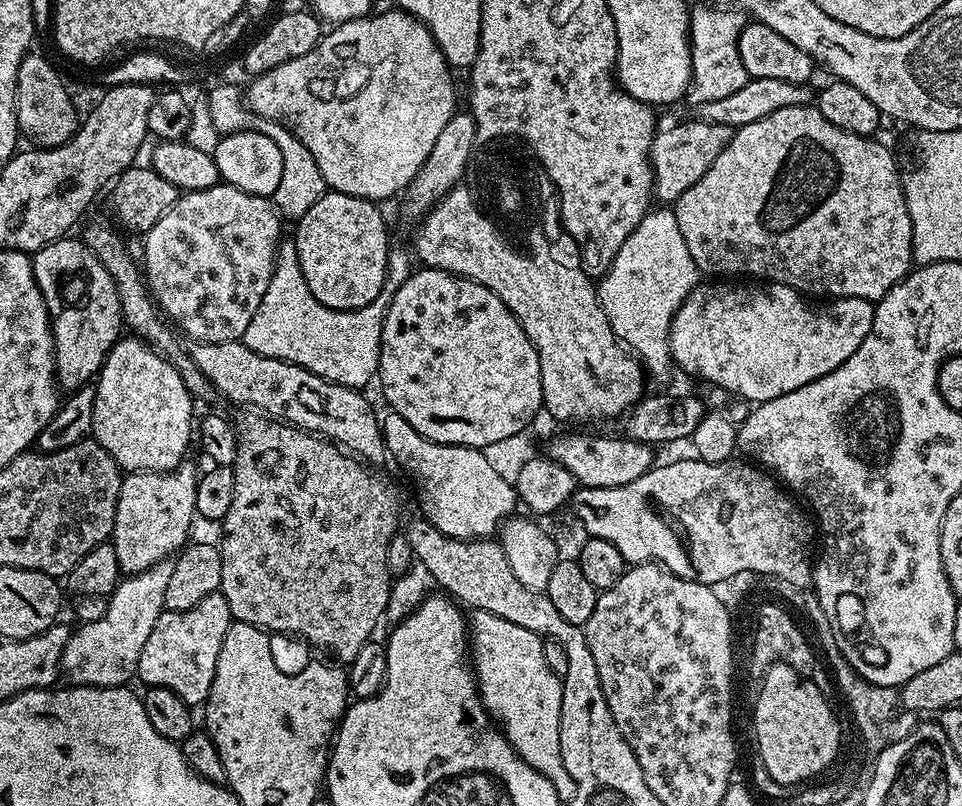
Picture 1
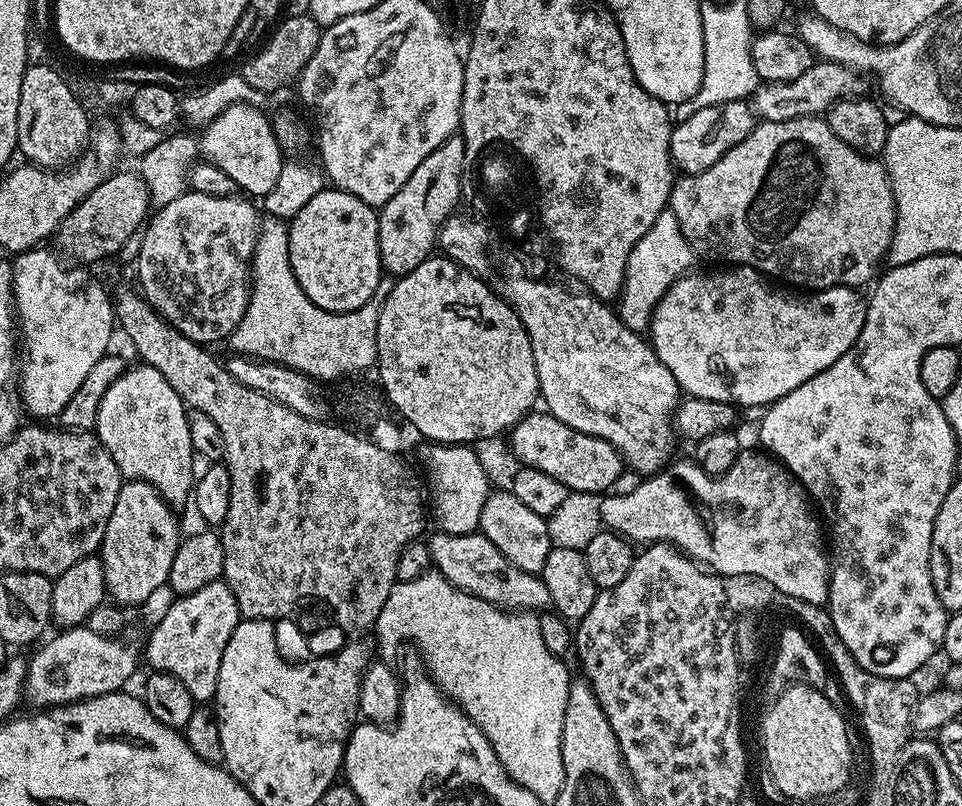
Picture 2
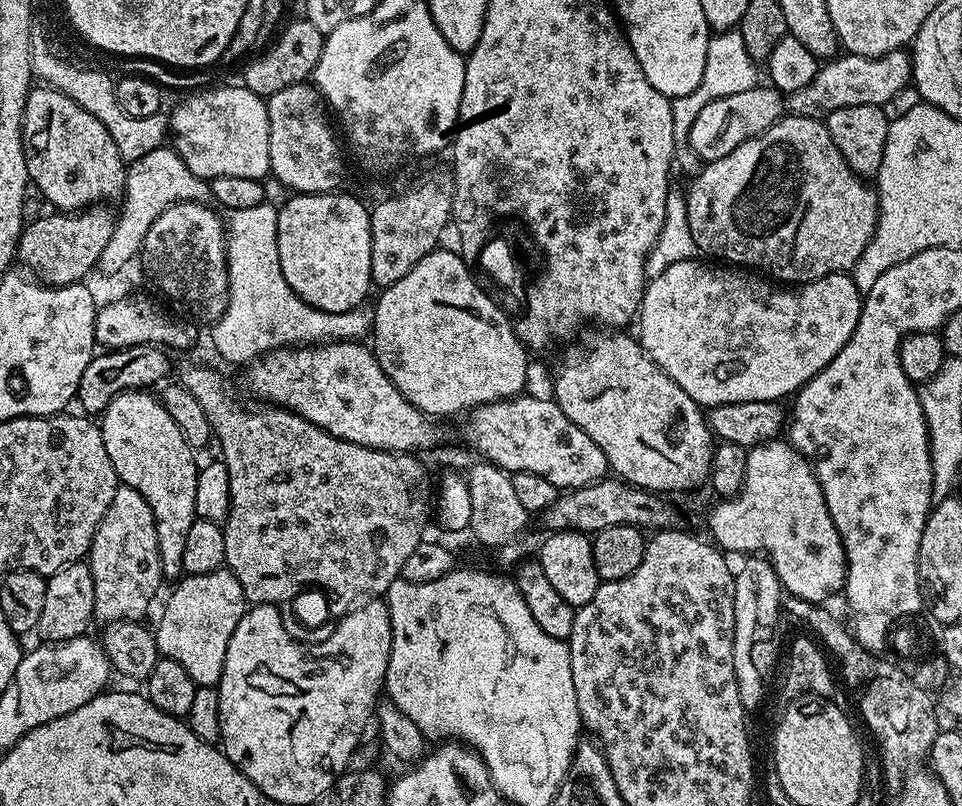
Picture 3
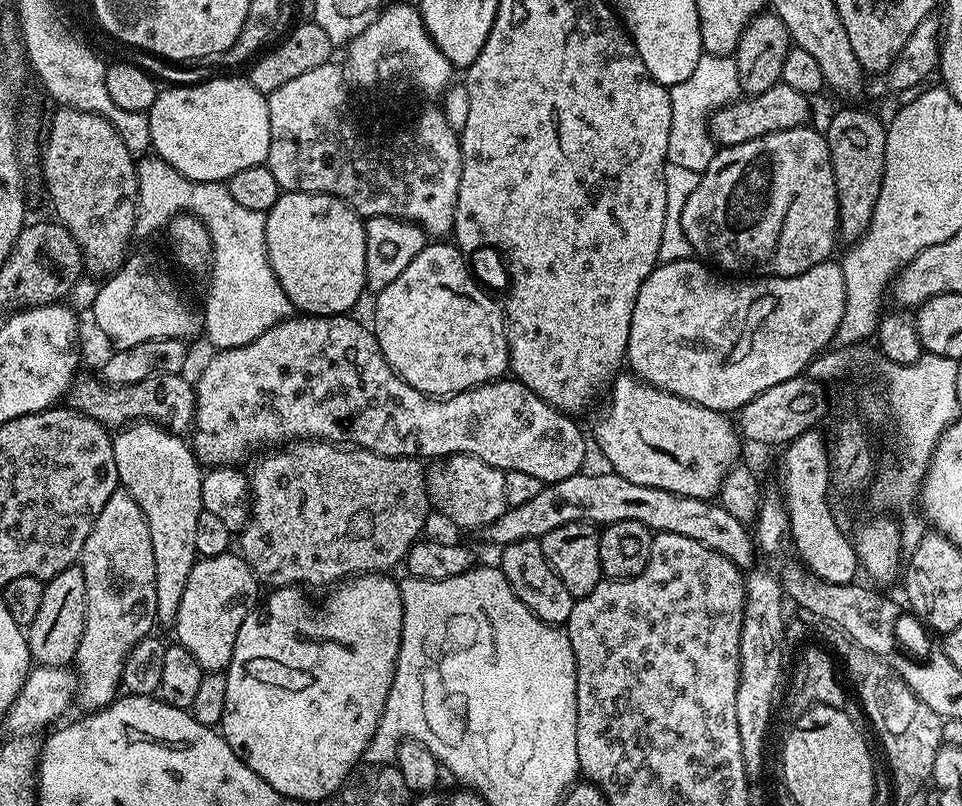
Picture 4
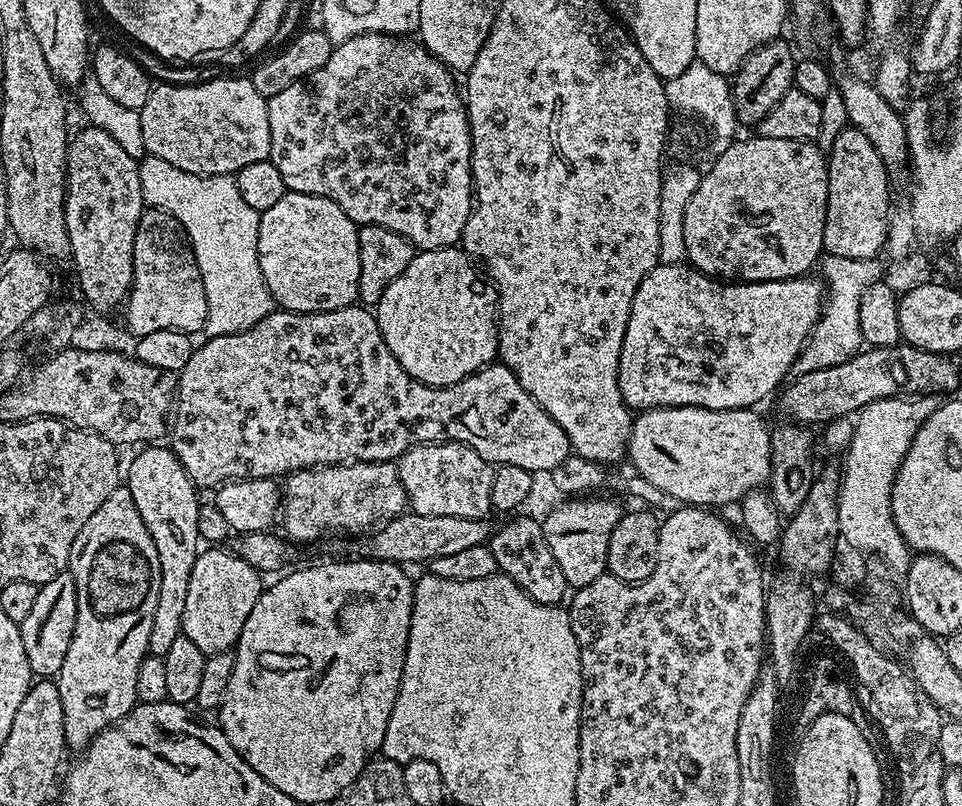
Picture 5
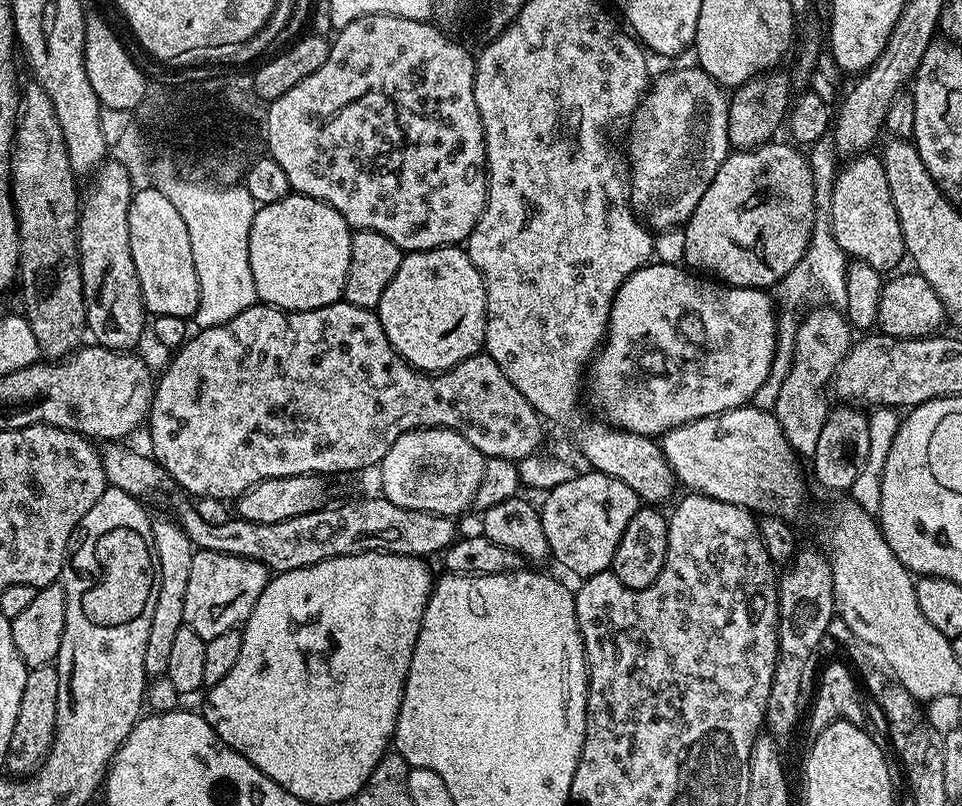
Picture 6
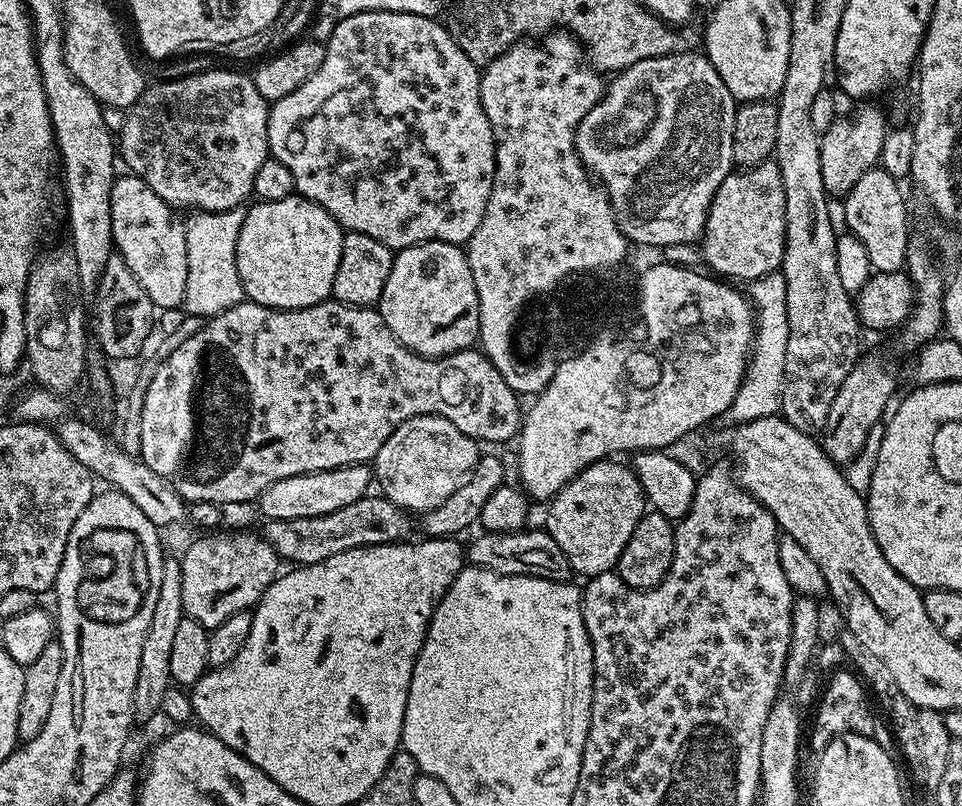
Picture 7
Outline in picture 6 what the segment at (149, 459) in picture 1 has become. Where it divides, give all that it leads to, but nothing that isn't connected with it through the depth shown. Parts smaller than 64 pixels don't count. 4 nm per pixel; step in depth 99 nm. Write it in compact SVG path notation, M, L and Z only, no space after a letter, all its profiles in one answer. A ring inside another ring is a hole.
M175 519L156 520L152 525L152 537L156 547L156 559L160 573L160 589L158 590L158 606L154 606L154 622L150 622L150 638L146 638L146 674L150 678L167 673L170 666L170 650L178 630L185 627L184 603L186 602L186 586L190 583L190 568L194 545L184 532L184 527Z

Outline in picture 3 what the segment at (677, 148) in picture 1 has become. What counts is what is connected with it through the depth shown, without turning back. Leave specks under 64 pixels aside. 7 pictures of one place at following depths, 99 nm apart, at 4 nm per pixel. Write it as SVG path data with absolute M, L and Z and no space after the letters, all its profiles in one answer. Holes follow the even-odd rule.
M757 86L750 90L742 90L742 94L718 98L710 102L710 106L704 107L698 118L694 118L694 126L690 126L688 135L688 146L701 162L726 158L730 150L734 150L750 138L762 135L770 126L777 124L785 112L785 93L771 86Z

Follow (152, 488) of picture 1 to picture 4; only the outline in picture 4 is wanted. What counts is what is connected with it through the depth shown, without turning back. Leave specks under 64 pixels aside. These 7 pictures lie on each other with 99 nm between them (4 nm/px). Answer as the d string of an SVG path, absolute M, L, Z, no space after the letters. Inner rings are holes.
M117 490L108 499L106 506L102 506L102 514L98 514L90 530L90 538L86 538L80 551L78 566L86 578L86 618L82 642L78 646L74 661L76 700L84 710L95 710L105 708L117 699L122 688L122 670L130 650L158 624L154 590L154 546L150 546L150 530L146 526L146 518L131 494Z

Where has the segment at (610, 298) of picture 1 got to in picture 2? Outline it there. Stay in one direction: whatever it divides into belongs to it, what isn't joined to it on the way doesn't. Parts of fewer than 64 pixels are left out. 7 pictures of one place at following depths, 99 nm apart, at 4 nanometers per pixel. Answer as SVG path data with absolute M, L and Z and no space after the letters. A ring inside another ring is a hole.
M671 210L658 214L654 226L650 226L650 230L646 230L646 234L638 238L634 250L630 250L626 278L618 297L620 321L638 333L651 329L652 315L658 302L664 297L666 290L693 267L692 260L694 261L694 253L686 242L686 234L682 234L682 226L678 226L678 218L674 218Z

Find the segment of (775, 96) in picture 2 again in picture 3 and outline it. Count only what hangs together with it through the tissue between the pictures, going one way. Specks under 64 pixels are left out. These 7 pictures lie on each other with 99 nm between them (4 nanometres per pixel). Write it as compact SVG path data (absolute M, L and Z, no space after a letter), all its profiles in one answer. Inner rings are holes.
M904 48L885 56L853 56L840 54L821 63L814 80L802 86L802 90L787 93L786 108L793 116L805 116L819 120L829 112L842 110L842 106L870 106L888 103L912 84L912 58Z

